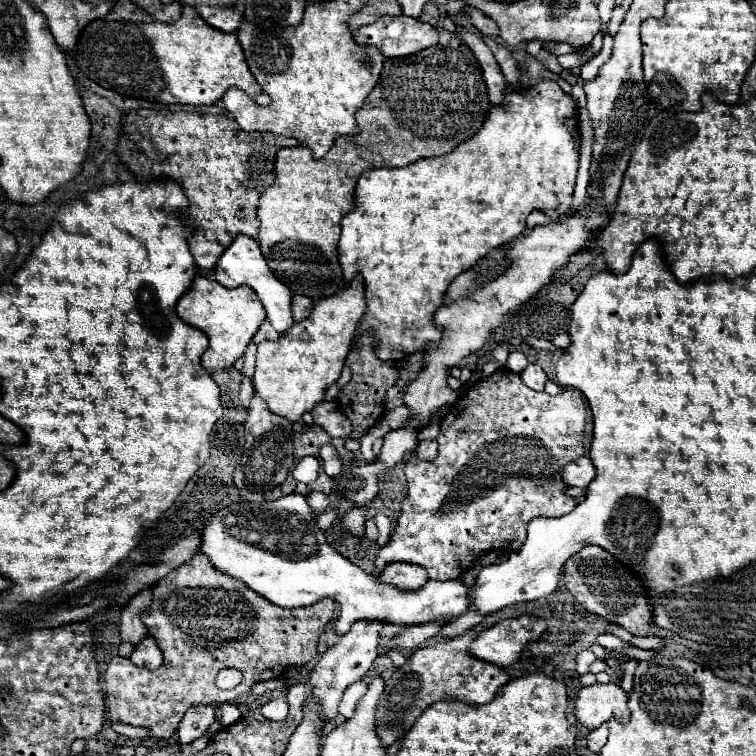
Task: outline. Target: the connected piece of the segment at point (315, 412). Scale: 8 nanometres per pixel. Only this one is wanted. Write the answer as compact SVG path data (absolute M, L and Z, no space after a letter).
M321 402L311 410L313 424L321 426L333 438L345 438L351 434L351 422L347 416L335 406L335 402Z

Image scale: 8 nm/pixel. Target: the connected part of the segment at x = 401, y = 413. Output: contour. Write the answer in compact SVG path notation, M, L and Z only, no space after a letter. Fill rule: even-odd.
M399 406L399 408L395 408L395 410L389 410L389 412L385 414L385 420L387 420L387 424L389 424L391 428L399 428L407 414L409 414L409 410L407 410L405 406Z

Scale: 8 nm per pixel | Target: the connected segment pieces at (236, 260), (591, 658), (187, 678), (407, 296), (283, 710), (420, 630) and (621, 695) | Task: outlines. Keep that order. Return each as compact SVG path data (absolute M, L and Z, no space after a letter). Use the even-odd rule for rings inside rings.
M245 234L237 236L225 248L225 252L219 256L219 260L217 260L215 268L209 272L209 276L215 282L219 282L221 286L227 286L227 288L235 288L239 284L251 286L257 292L259 300L263 302L263 306L267 310L267 320L273 324L273 328L279 334L291 328L291 324L293 324L293 316L291 316L291 296L294 293L273 276L273 272L269 270L265 258L263 258L263 254L261 254L261 250L259 250L259 246L257 246L257 242L253 238L249 238Z
M581 652L577 656L577 672L579 674L587 674L589 672L589 666L597 660L597 656L593 652Z
M205 554L193 556L187 564L173 570L165 578L161 578L153 586L153 602L141 616L149 634L157 640L165 662L157 670L143 670L135 666L127 656L113 656L107 672L105 672L105 692L109 702L109 720L123 722L129 726L147 726L151 728L151 736L169 738L175 734L183 714L189 704L227 704L239 698L241 694L249 694L249 690L263 680L271 680L281 676L289 666L303 666L317 654L317 640L325 628L325 624L335 614L333 600L321 600L315 606L305 608L281 608L261 598L255 590L249 590L241 580L229 578L229 574L221 574L213 570L213 564ZM221 668L235 668L243 674L243 682L235 686L235 690L219 690L215 684L215 676Z
M543 78L529 88L507 86L503 102L489 108L477 136L461 142L457 150L437 158L421 158L403 168L371 168L359 176L353 210L341 220L339 262L345 282L357 272L363 274L367 312L359 330L375 330L381 360L403 360L413 352L421 352L427 340L437 342L441 332L433 326L433 314L453 278L475 266L489 250L523 236L529 212L543 210L549 218L569 212L579 166L579 144L575 100L555 80Z
M285 694L269 700L267 704L261 706L261 714L265 714L265 718L269 718L271 722L283 722L287 718L287 698Z
M427 622L427 624L421 624L421 626L409 626L395 636L395 640L389 648L407 648L407 650L419 648L425 640L439 634L441 624L443 622Z
M617 682L609 684L593 684L583 686L575 700L575 716L589 730L597 728L609 718L617 718L621 722L629 720L629 694Z

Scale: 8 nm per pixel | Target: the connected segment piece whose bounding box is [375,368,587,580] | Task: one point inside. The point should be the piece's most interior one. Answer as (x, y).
(501, 448)

